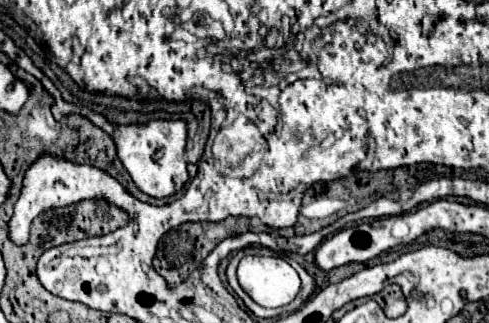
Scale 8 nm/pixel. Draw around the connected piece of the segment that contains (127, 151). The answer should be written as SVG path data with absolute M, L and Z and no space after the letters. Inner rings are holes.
M149 120L145 124L125 124L115 126L111 138L117 144L117 154L131 174L137 188L153 198L167 198L179 192L189 174L187 164L183 160L185 142L187 142L187 122L185 120ZM159 150L159 156L155 152Z

